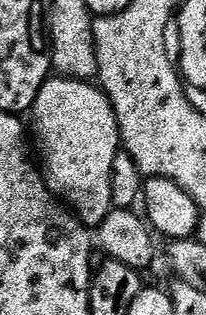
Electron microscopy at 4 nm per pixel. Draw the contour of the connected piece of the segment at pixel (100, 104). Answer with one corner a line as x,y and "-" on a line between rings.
49,78
38,90
31,116
30,128
36,131
40,143
39,163
49,190
57,200
70,206
85,228
99,229
101,222
114,211
110,182
114,158
122,151
116,111
108,95
87,80

